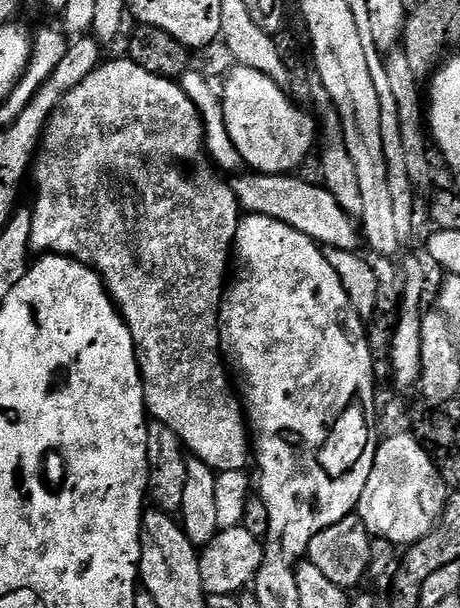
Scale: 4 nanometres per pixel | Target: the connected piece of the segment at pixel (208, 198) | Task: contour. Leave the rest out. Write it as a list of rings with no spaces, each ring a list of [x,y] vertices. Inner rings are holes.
[[[129,58],[111,60],[108,64],[107,61],[102,63],[63,99],[61,107],[47,122],[41,151],[33,164],[33,180],[35,176],[36,182],[39,183],[39,197],[36,198],[35,204],[33,203],[31,246],[39,254],[69,256],[72,260],[79,260],[103,279],[103,284],[115,301],[120,316],[133,334],[135,355],[139,357],[139,373],[143,379],[143,402],[148,413],[158,423],[169,426],[169,430],[179,436],[184,449],[194,459],[208,464],[216,474],[229,470],[244,470],[248,467],[249,424],[245,419],[244,405],[229,379],[224,357],[219,351],[219,307],[223,304],[223,293],[229,280],[227,259],[232,259],[237,226],[241,219],[239,199],[235,196],[234,187],[229,184],[222,184],[219,180],[186,180],[173,165],[163,164],[163,160],[188,160],[191,164],[208,163],[209,157],[203,142],[203,118],[199,115],[197,106],[185,94],[180,83],[166,76],[149,74],[149,70],[141,70],[141,66],[137,66],[137,62]]]

